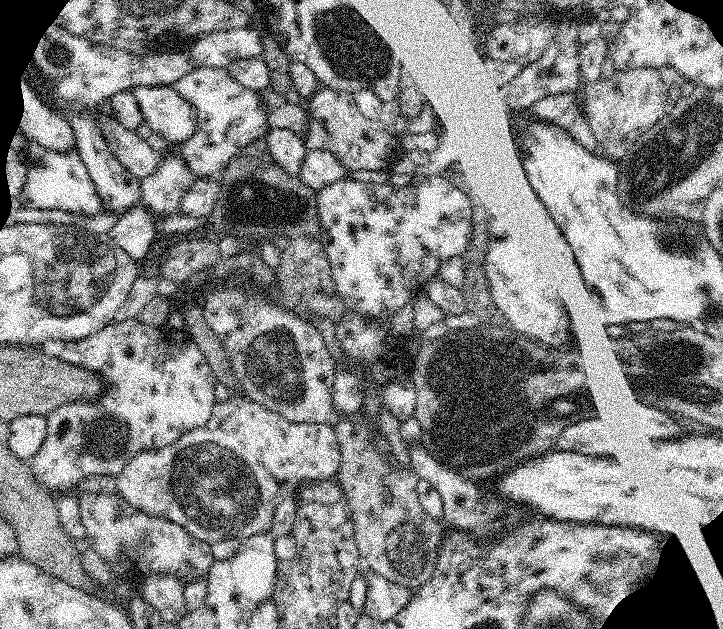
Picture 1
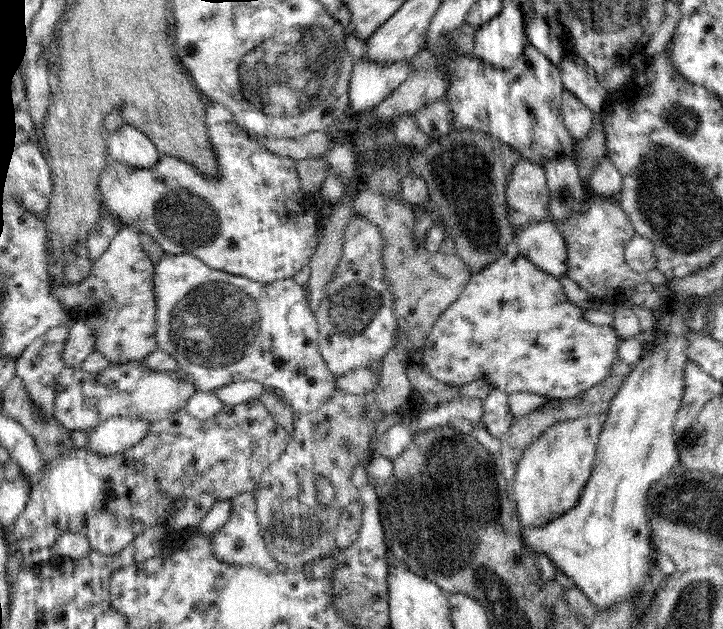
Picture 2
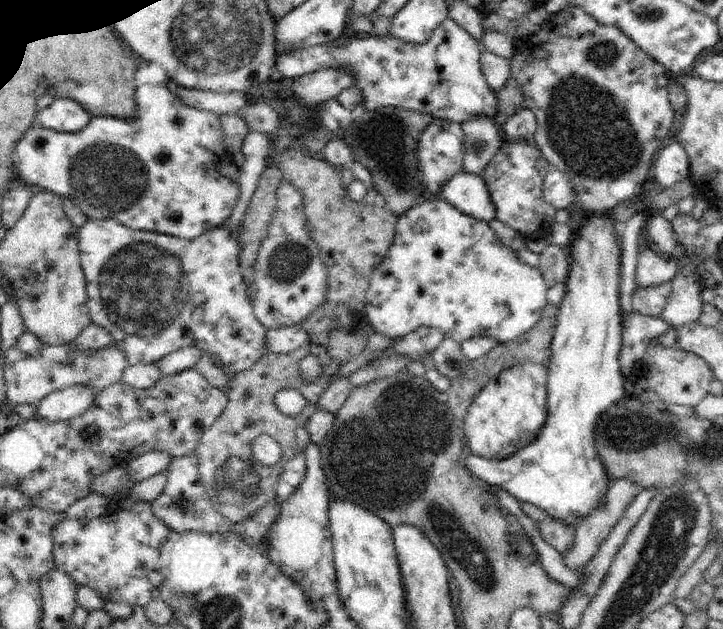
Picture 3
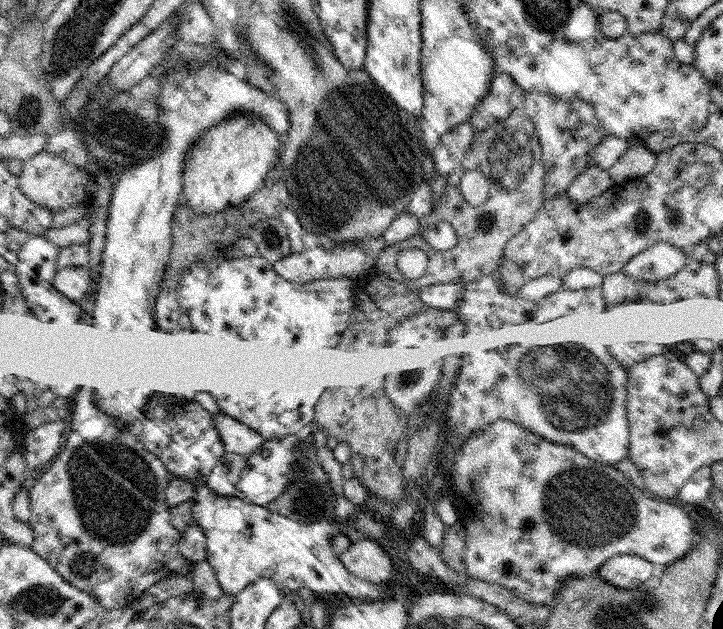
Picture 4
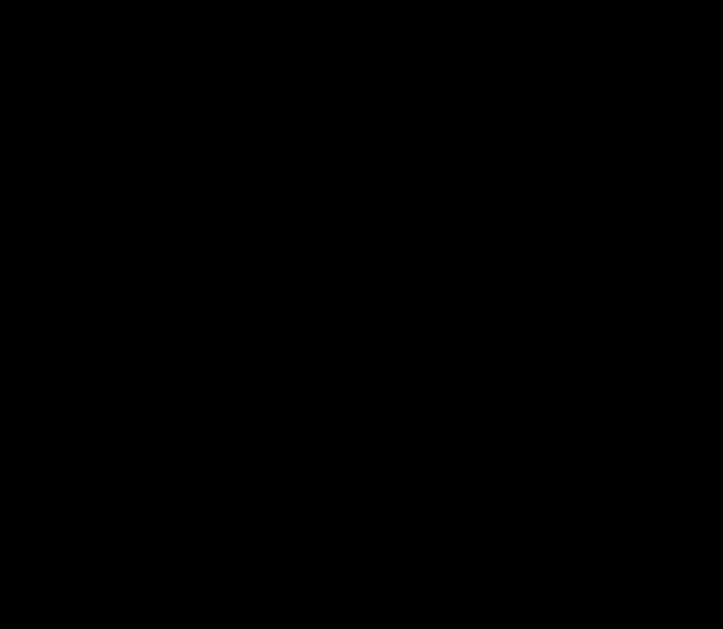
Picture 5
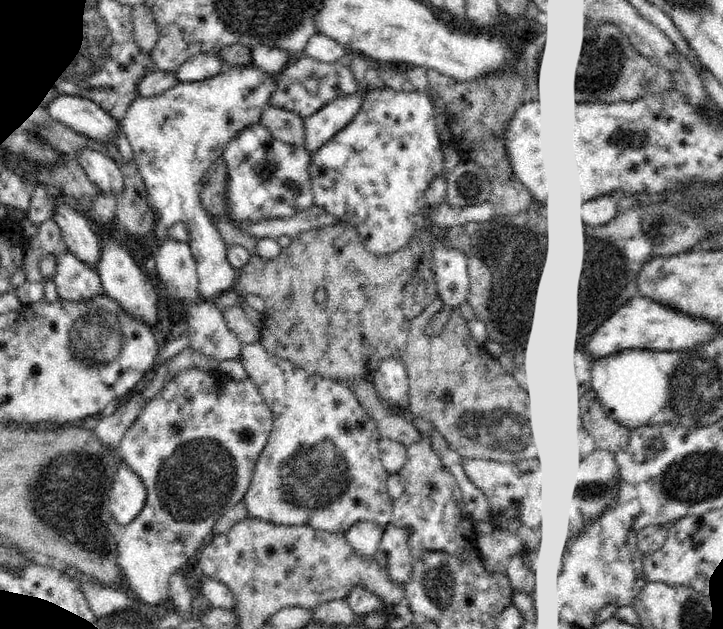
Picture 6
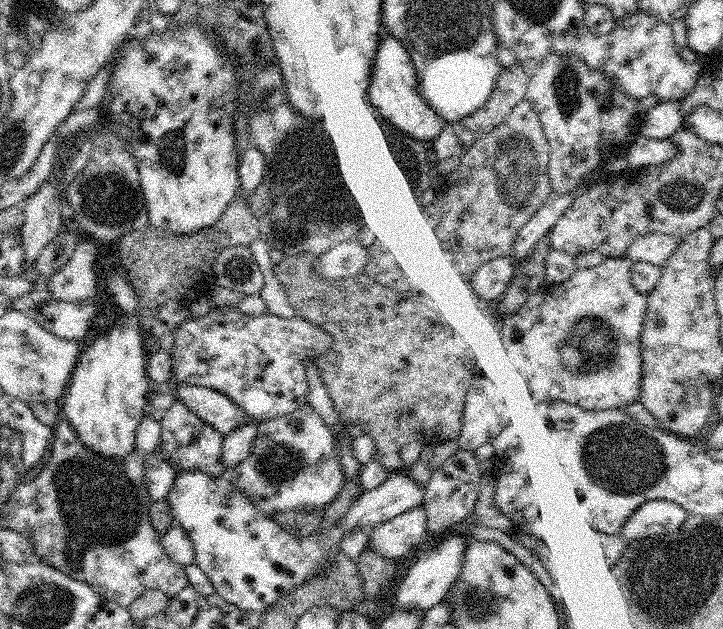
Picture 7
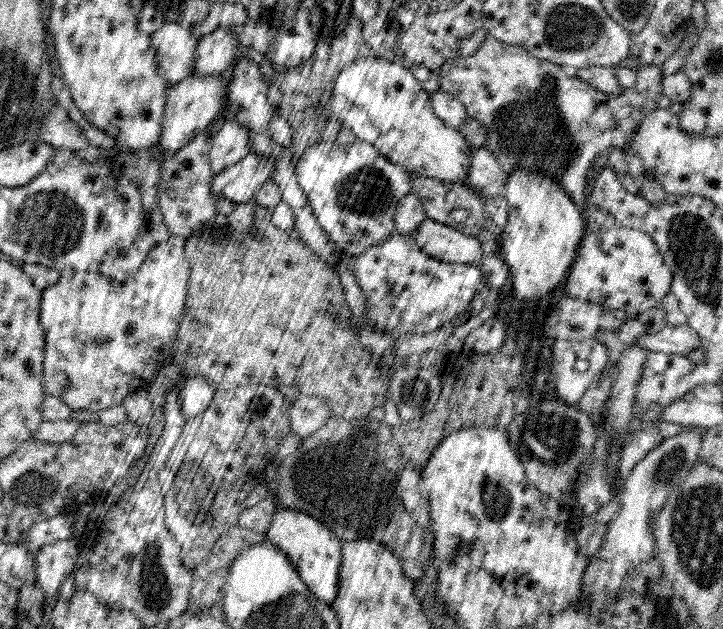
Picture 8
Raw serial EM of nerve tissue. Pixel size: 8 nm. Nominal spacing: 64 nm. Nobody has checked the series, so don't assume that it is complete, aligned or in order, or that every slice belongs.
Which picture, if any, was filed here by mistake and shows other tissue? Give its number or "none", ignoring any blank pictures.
none

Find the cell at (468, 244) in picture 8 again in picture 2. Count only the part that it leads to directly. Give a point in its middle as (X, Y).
(542, 245)

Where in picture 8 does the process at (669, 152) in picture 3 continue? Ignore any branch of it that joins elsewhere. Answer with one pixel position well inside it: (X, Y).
(697, 243)

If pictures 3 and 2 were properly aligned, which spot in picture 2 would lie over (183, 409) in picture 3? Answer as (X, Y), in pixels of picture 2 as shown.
(244, 442)

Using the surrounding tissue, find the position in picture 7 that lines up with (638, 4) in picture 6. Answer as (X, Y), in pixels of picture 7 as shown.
(39, 170)

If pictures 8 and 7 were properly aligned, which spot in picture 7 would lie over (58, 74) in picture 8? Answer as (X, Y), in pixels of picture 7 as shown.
(560, 622)

